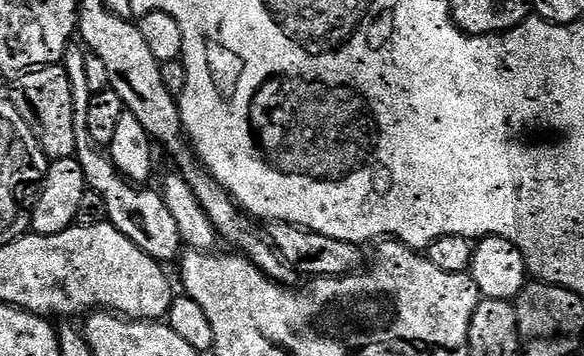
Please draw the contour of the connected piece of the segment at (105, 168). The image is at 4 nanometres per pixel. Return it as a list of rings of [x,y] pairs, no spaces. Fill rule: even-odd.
[[[77,131],[75,157],[81,163],[81,171],[85,171],[88,190],[99,193],[101,199],[105,199],[107,221],[115,225],[117,231],[125,235],[125,239],[141,247],[141,251],[145,251],[145,255],[149,255],[154,261],[178,262],[184,252],[185,244],[177,221],[173,219],[169,207],[163,201],[162,192],[155,190],[154,193],[153,190],[147,189],[151,187],[140,187],[121,176],[115,164],[111,162],[110,156],[90,138],[89,131],[85,133]]]

